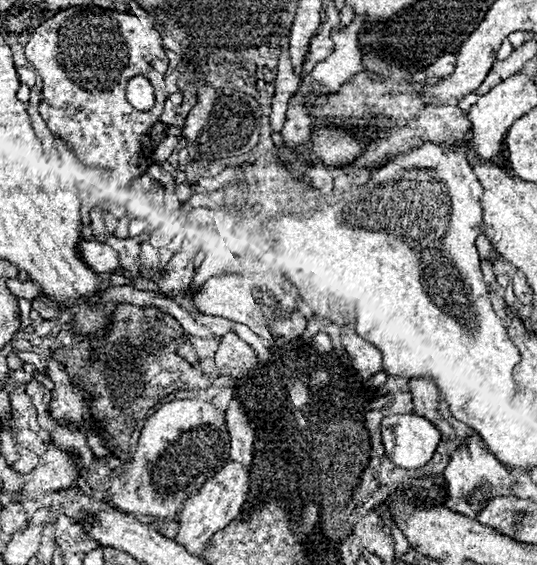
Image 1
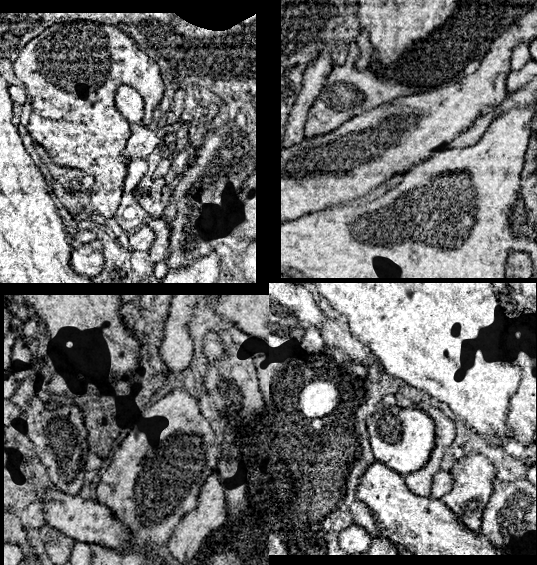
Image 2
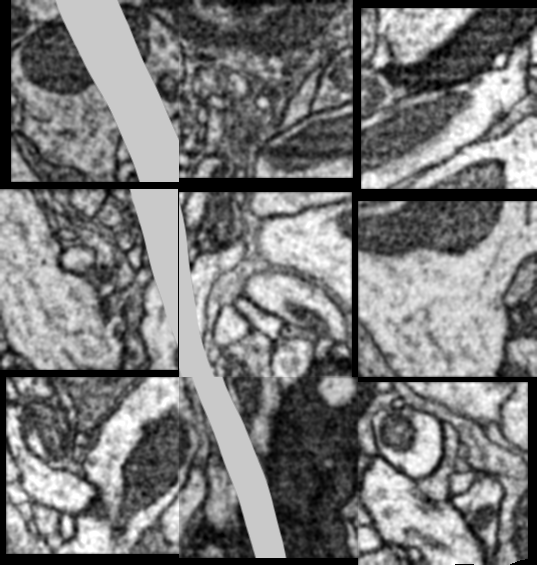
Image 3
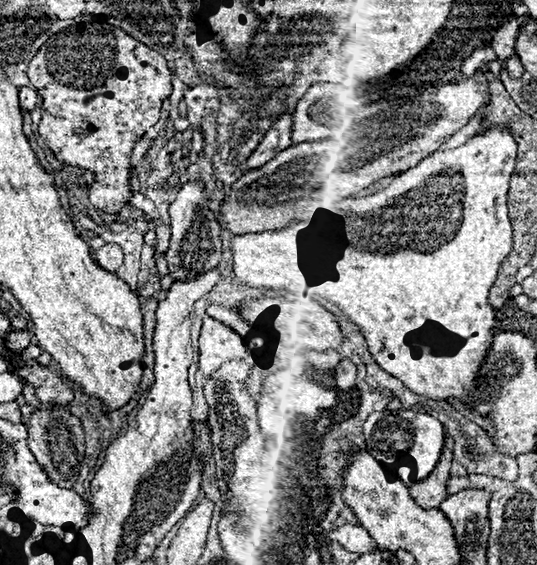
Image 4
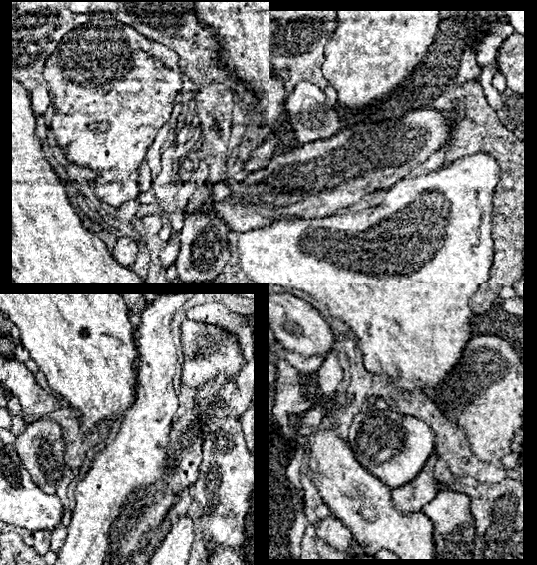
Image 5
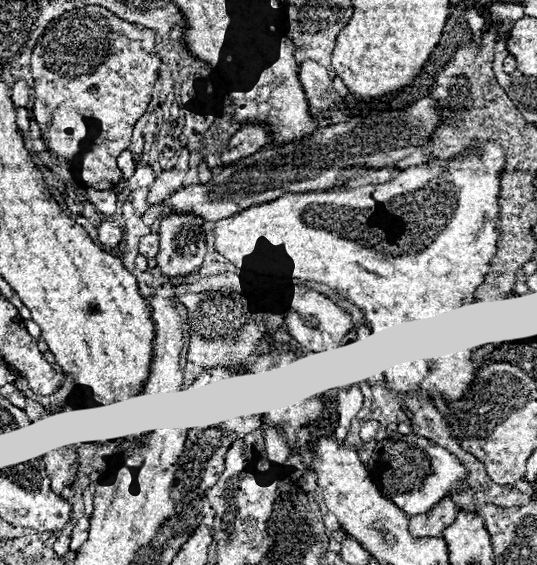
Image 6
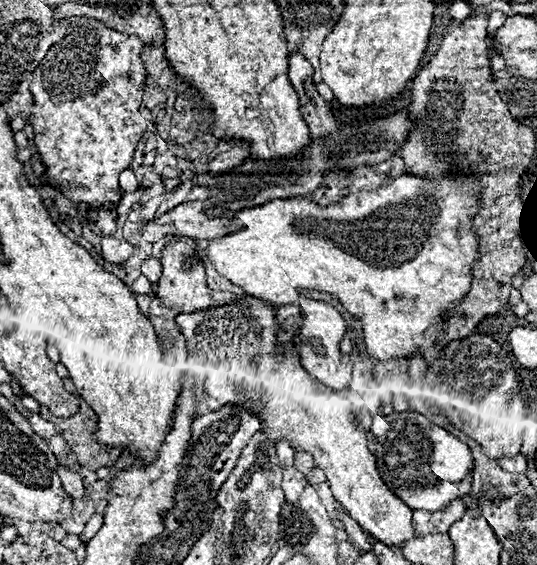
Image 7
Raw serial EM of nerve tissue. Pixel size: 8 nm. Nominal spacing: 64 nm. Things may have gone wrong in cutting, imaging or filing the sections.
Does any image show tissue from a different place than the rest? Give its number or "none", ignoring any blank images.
none

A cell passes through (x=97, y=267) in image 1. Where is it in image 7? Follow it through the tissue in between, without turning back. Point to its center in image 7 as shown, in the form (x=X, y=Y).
(x=117, y=252)

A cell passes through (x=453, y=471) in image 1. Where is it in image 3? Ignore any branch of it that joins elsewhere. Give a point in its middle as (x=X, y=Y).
(x=480, y=507)

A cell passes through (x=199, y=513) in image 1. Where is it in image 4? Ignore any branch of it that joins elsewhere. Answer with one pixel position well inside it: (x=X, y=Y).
(x=189, y=545)

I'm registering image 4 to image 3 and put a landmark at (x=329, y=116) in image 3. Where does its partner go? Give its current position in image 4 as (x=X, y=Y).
(x=311, y=150)

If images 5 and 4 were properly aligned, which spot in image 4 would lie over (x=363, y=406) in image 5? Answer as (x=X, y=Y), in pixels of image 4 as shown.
(x=378, y=406)

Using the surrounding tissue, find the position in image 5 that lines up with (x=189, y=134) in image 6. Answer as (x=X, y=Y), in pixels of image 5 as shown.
(x=206, y=149)

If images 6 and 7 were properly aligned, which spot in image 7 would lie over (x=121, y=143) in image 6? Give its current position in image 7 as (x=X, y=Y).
(x=124, y=162)

